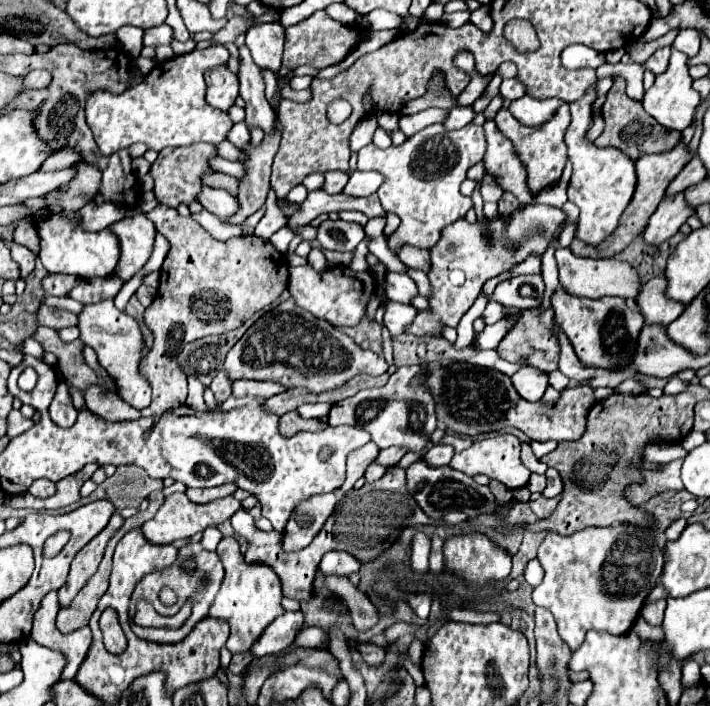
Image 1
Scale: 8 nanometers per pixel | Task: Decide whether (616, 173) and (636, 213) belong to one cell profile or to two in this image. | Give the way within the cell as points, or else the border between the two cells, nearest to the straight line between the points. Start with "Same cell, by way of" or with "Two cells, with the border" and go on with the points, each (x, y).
Two cells, with the border (606, 239), (615, 232), (616, 227), (619, 225), (620, 217), (623, 216), (624, 211), (628, 208), (629, 202), (634, 196), (637, 179), (635, 162)

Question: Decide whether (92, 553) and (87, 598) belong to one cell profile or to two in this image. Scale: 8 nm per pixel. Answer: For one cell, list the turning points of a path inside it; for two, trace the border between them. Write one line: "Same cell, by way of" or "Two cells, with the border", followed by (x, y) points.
Two cells, with the border (59, 606), (71, 604), (80, 592), (80, 589), (94, 576), (104, 556), (106, 545), (114, 536)

